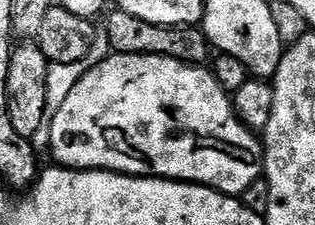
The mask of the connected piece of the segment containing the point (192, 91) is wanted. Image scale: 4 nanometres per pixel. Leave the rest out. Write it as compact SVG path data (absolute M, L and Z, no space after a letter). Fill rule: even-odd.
M109 53L78 84L74 84L70 96L66 96L62 108L51 115L50 125L50 154L57 158L61 167L69 170L111 170L113 174L130 174L133 176L155 176L183 182L185 184L195 184L197 186L209 186L220 194L231 194L242 196L250 184L254 184L264 173L264 147L261 139L252 133L246 124L236 115L236 110L232 106L229 91L218 84L216 75L211 69L204 66L188 66L185 62L179 62L173 58L163 58L162 56L150 56L149 54L118 54Z

